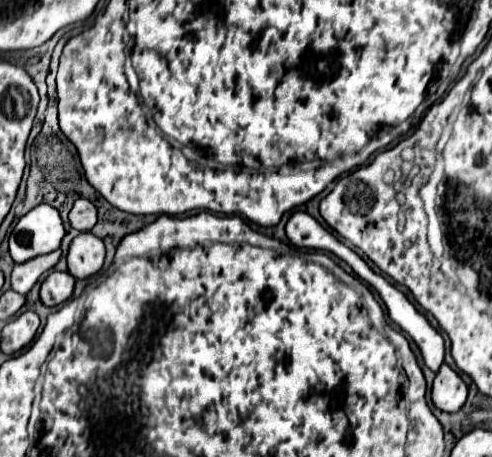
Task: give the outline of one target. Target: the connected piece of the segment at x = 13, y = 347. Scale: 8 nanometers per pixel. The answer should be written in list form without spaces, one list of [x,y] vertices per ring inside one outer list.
[[[23,312],[19,318],[7,322],[1,332],[1,350],[5,354],[15,354],[23,350],[33,338],[39,328],[39,316],[35,312]]]

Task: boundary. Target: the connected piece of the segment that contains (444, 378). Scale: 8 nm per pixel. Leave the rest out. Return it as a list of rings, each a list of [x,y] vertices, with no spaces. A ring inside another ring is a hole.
[[[443,364],[433,380],[431,388],[431,400],[437,410],[441,412],[457,412],[467,400],[467,386],[461,380],[461,376],[451,370],[447,364]]]

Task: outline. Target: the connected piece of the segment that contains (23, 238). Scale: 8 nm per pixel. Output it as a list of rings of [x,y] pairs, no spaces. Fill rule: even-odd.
[[[39,204],[19,218],[15,228],[9,234],[9,252],[11,258],[27,262],[35,256],[49,254],[61,246],[65,236],[63,220],[59,212],[49,204]]]

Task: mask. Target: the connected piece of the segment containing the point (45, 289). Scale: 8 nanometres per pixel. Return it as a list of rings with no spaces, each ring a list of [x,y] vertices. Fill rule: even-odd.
[[[53,270],[41,286],[41,300],[45,306],[59,306],[71,298],[75,286],[75,278],[69,272]]]

